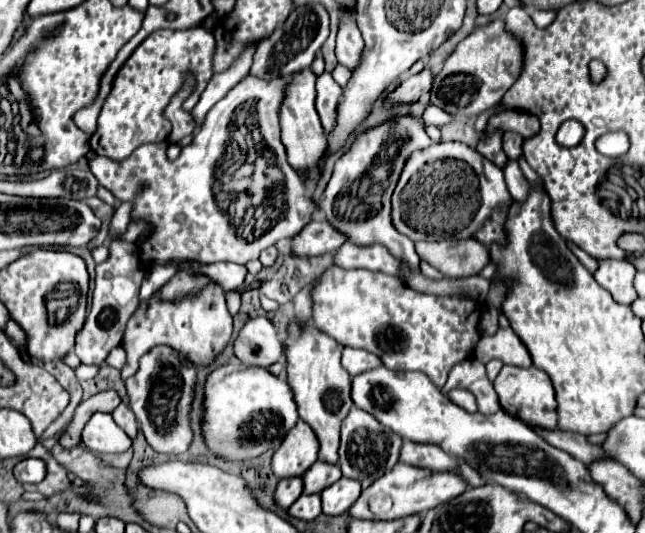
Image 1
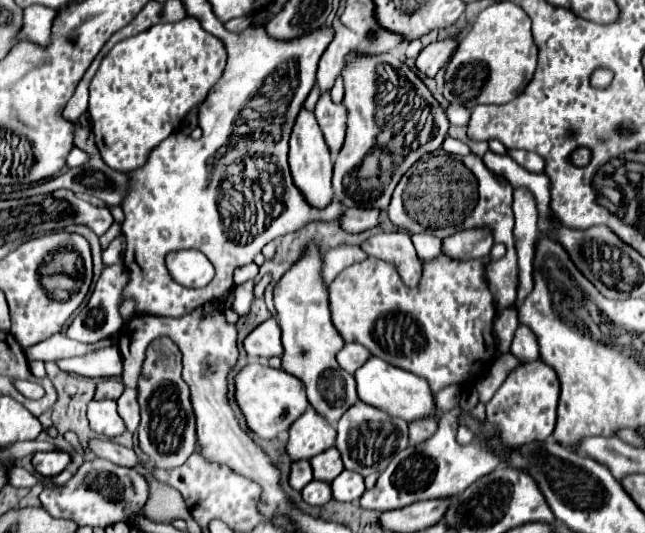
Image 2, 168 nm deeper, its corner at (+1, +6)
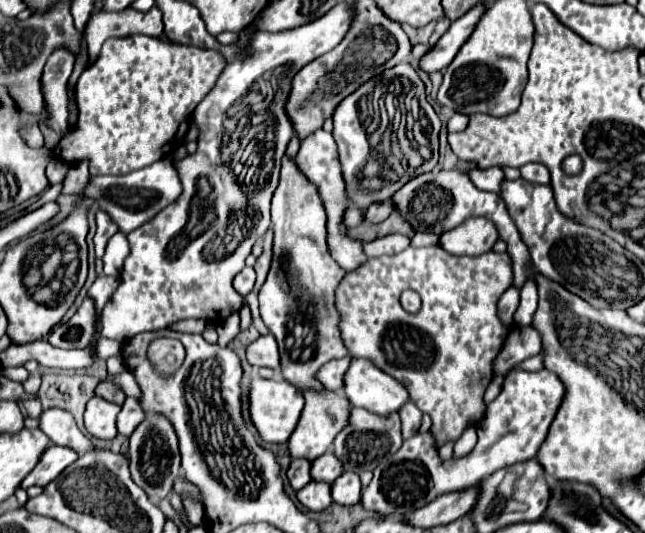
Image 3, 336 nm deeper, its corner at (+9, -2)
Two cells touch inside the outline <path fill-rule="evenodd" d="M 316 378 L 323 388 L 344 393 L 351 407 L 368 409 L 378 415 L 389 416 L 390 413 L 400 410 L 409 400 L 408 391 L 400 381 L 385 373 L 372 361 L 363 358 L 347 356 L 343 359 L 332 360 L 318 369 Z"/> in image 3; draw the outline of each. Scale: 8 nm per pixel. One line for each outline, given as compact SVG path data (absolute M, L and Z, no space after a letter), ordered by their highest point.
M351 357L335 359L322 365L317 371L317 380L323 388L334 392L345 392L344 377L348 366L350 366Z
M351 358L344 387L351 407L383 416L397 412L409 400L408 391L400 381L363 358Z

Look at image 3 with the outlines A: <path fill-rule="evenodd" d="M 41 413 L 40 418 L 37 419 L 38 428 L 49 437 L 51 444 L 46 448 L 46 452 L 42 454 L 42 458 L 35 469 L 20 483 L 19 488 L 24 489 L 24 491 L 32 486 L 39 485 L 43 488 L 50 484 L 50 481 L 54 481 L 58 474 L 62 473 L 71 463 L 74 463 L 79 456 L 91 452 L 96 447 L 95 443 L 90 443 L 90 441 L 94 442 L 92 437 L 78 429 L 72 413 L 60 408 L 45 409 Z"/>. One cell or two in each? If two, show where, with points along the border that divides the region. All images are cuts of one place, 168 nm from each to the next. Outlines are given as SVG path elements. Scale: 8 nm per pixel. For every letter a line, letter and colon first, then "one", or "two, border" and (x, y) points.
A: two, border (51, 444), (71, 447), (79, 455)

